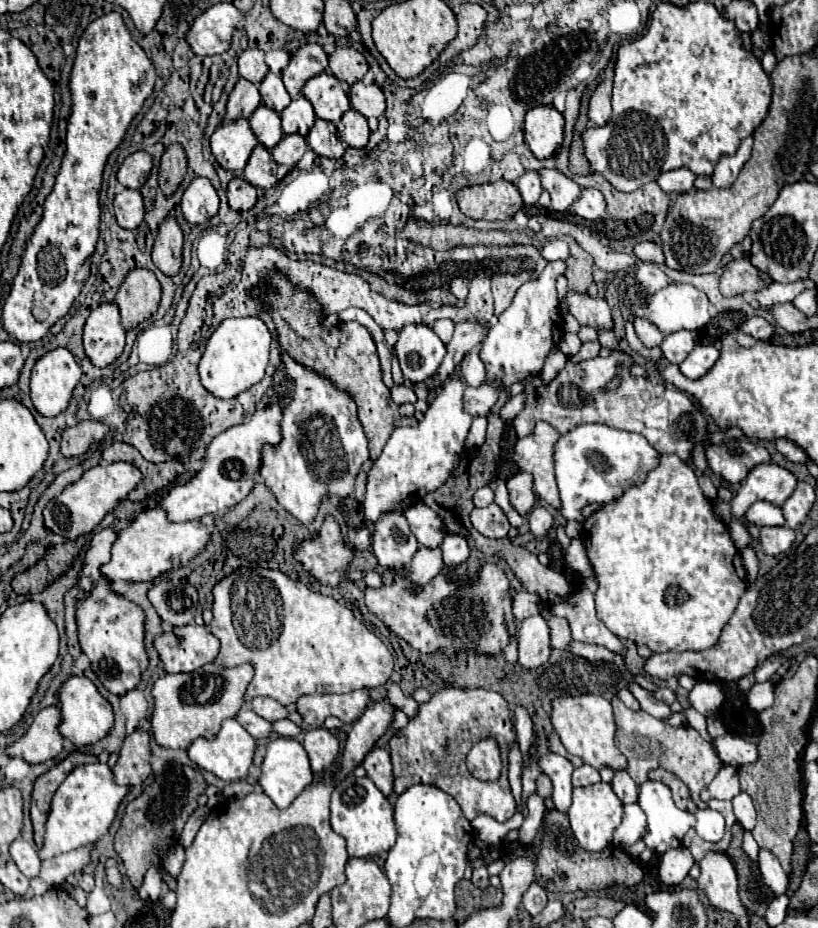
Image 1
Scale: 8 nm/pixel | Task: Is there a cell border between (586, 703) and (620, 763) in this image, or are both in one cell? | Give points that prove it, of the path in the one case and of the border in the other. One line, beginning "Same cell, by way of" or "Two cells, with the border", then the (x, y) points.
Same cell, by way of (604, 735)

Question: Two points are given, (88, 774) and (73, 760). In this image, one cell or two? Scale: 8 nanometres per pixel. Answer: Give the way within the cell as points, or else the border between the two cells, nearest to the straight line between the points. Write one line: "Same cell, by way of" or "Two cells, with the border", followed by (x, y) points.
Two cells, with the border (43, 840), (50, 803), (60, 783), (76, 767), (98, 762)

